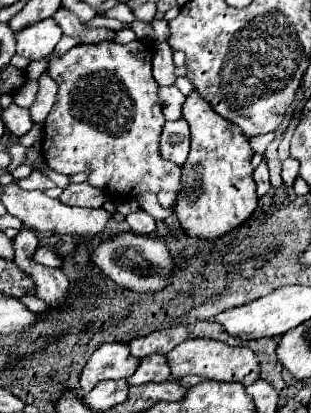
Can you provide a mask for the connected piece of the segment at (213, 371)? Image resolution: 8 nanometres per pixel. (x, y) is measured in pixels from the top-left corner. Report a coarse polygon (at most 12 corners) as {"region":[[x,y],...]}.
{"region":[[187,339],[167,353],[173,377],[201,375],[251,385],[249,347]]}

